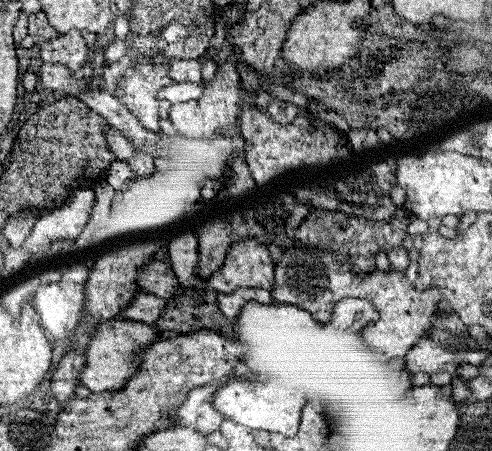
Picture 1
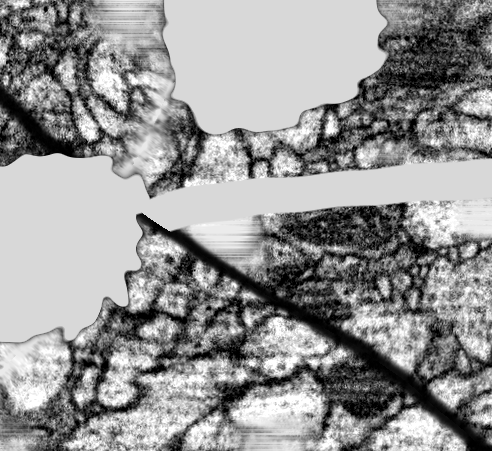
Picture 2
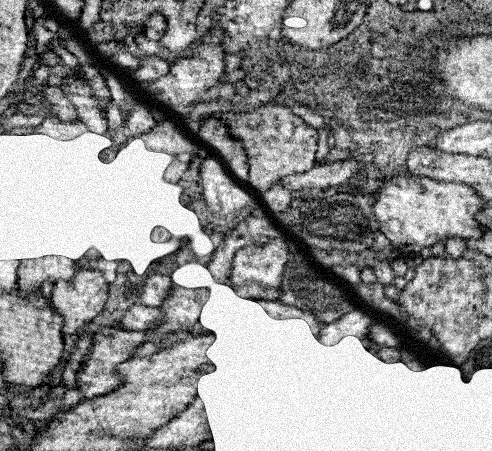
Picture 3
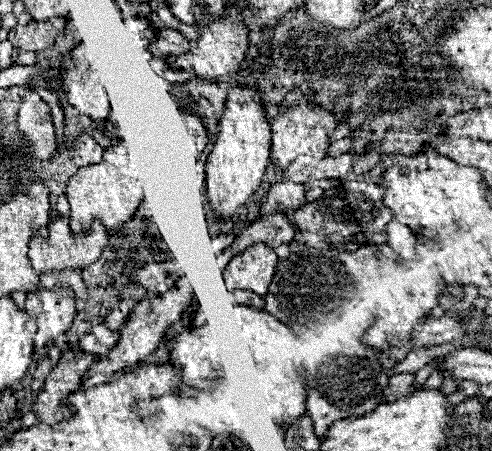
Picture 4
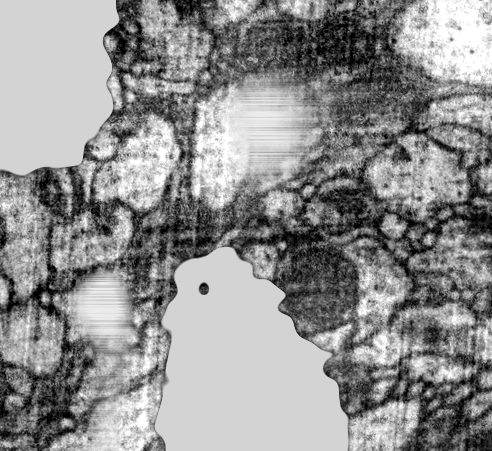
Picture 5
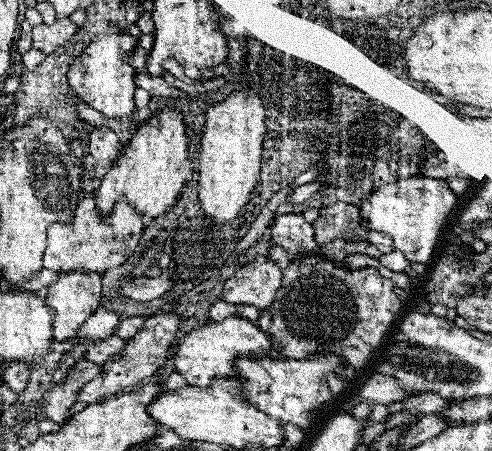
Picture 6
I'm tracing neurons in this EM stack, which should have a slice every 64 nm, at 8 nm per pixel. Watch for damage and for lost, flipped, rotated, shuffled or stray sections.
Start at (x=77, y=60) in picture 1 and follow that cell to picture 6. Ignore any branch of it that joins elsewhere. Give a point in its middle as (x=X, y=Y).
(x=45, y=38)

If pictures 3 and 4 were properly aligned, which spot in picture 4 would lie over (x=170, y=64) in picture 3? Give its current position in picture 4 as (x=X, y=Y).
(x=199, y=43)

